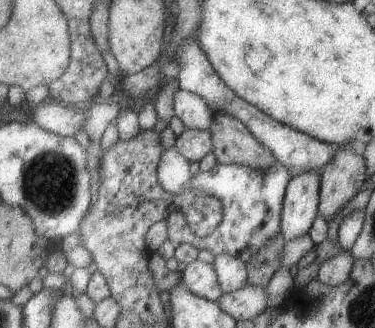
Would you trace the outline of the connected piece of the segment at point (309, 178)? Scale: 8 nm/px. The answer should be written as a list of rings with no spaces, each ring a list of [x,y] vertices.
[[[306,171],[290,176],[280,212],[280,234],[285,241],[308,235],[319,202],[319,174]]]

